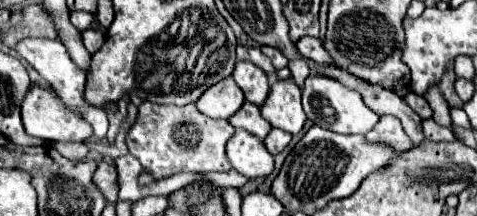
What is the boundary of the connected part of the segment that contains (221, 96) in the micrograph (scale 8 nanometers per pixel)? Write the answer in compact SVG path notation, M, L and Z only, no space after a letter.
M226 77L206 89L196 101L196 107L212 119L230 119L244 103L244 93L232 77Z

